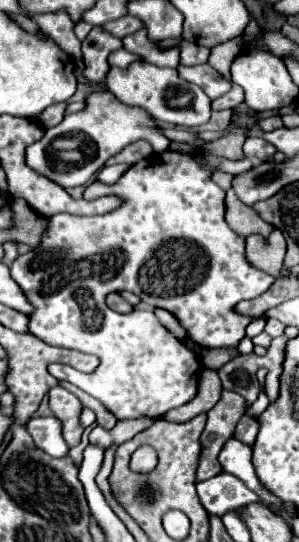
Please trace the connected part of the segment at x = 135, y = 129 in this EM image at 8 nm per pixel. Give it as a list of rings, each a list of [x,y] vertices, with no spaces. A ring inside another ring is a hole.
[[[96,92],[88,96],[86,110],[66,114],[58,126],[46,130],[38,142],[28,146],[26,164],[34,172],[60,184],[62,188],[86,186],[96,178],[96,174],[102,170],[104,162],[110,156],[118,154],[126,144],[132,144],[136,140],[148,140],[154,146],[154,152],[164,152],[170,146],[170,140],[160,134],[152,116],[146,116],[146,112],[142,112],[140,108],[126,108],[122,102],[114,100],[110,92]],[[62,150],[80,150],[84,156],[72,156],[72,160],[62,160]],[[68,162],[72,162],[70,170],[66,170]]]

